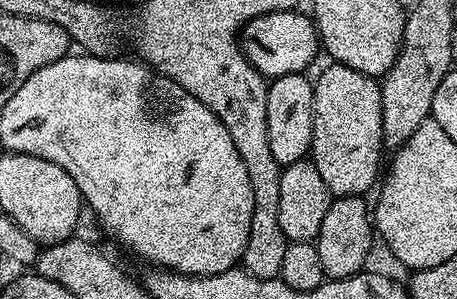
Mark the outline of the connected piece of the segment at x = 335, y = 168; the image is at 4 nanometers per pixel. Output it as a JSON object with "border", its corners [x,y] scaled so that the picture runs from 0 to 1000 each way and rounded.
{"border":[[[718,211],[700,261],[689,261],[683,314],[687,425],[678,535],[696,559],[705,612],[713,612],[729,662],[803,649],[803,632],[814,615],[821,622],[834,589],[832,512],[842,508],[836,331],[825,261],[792,251],[755,217]]]}

